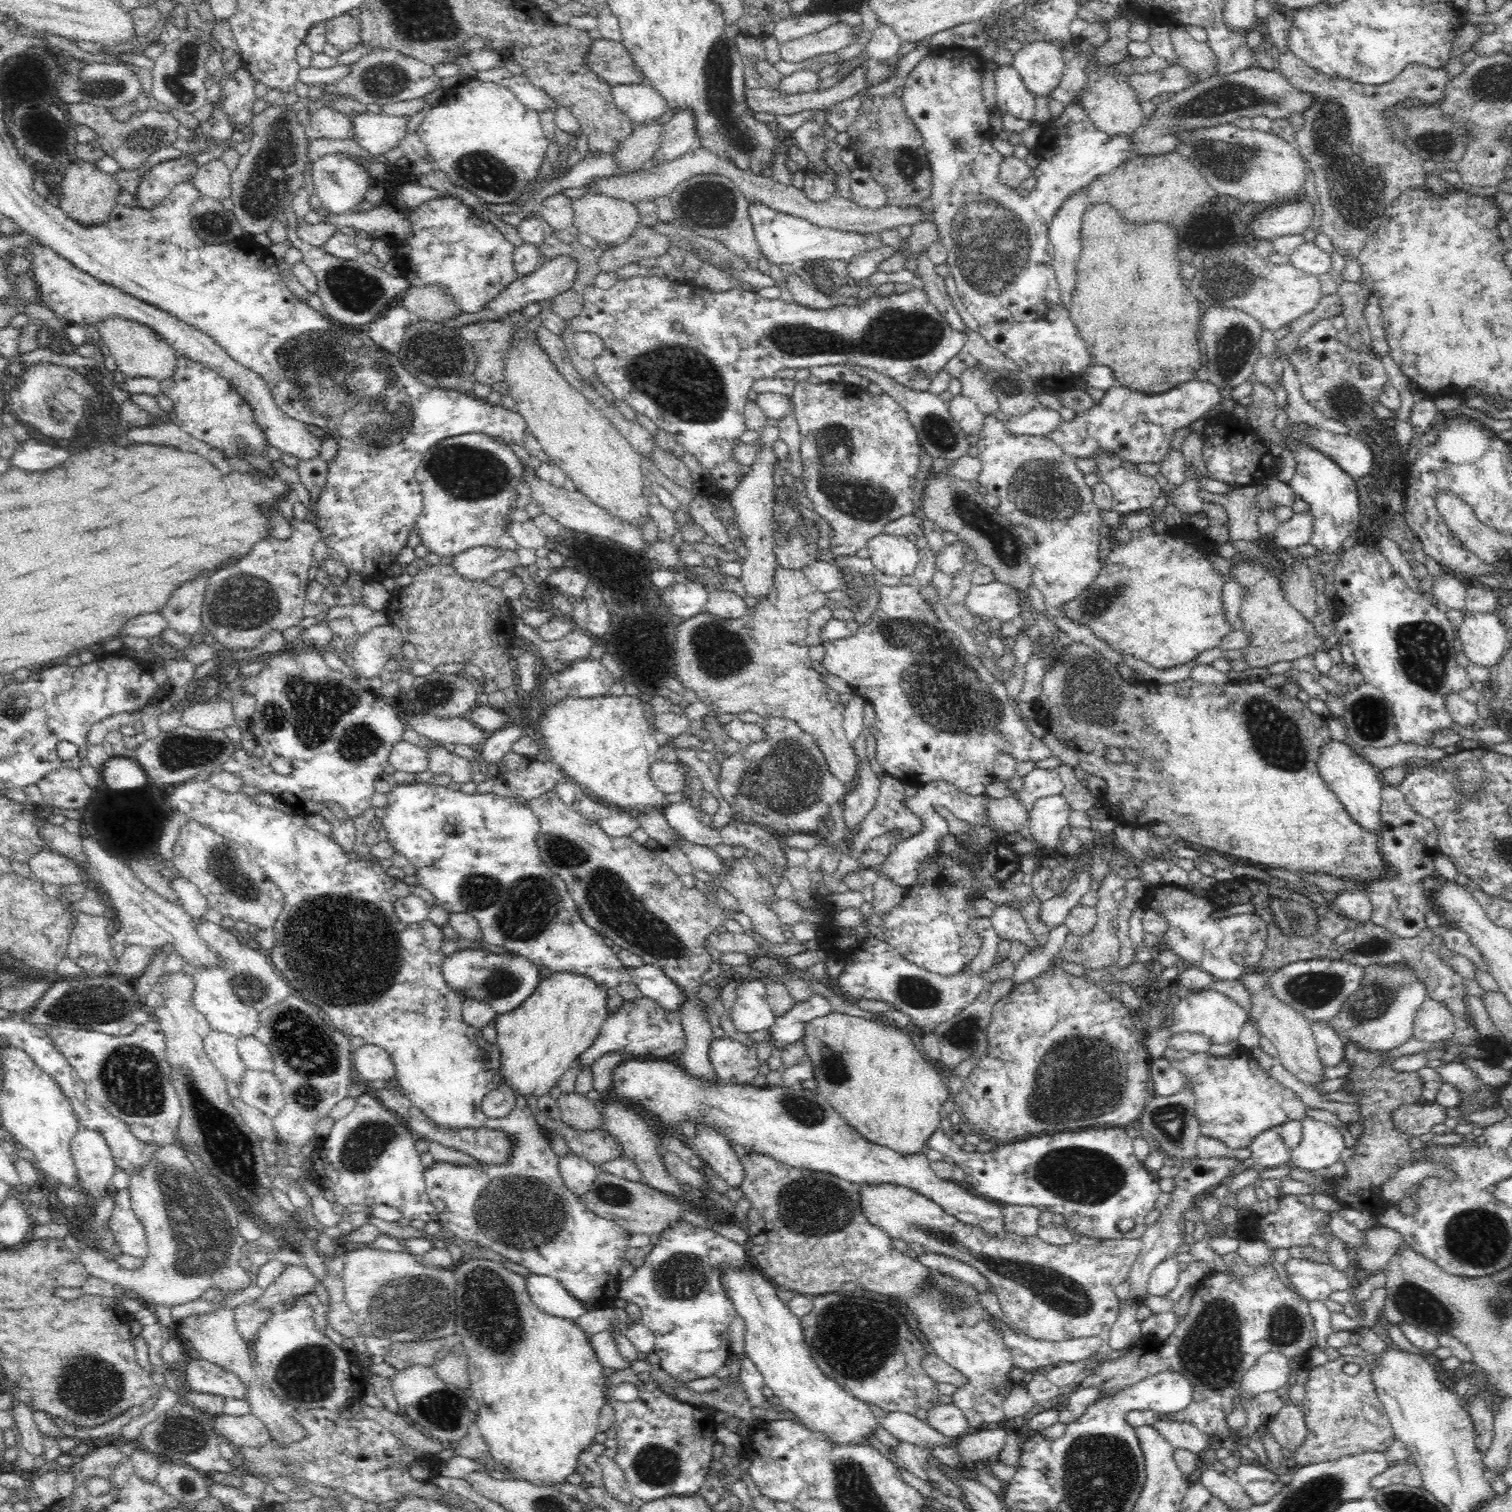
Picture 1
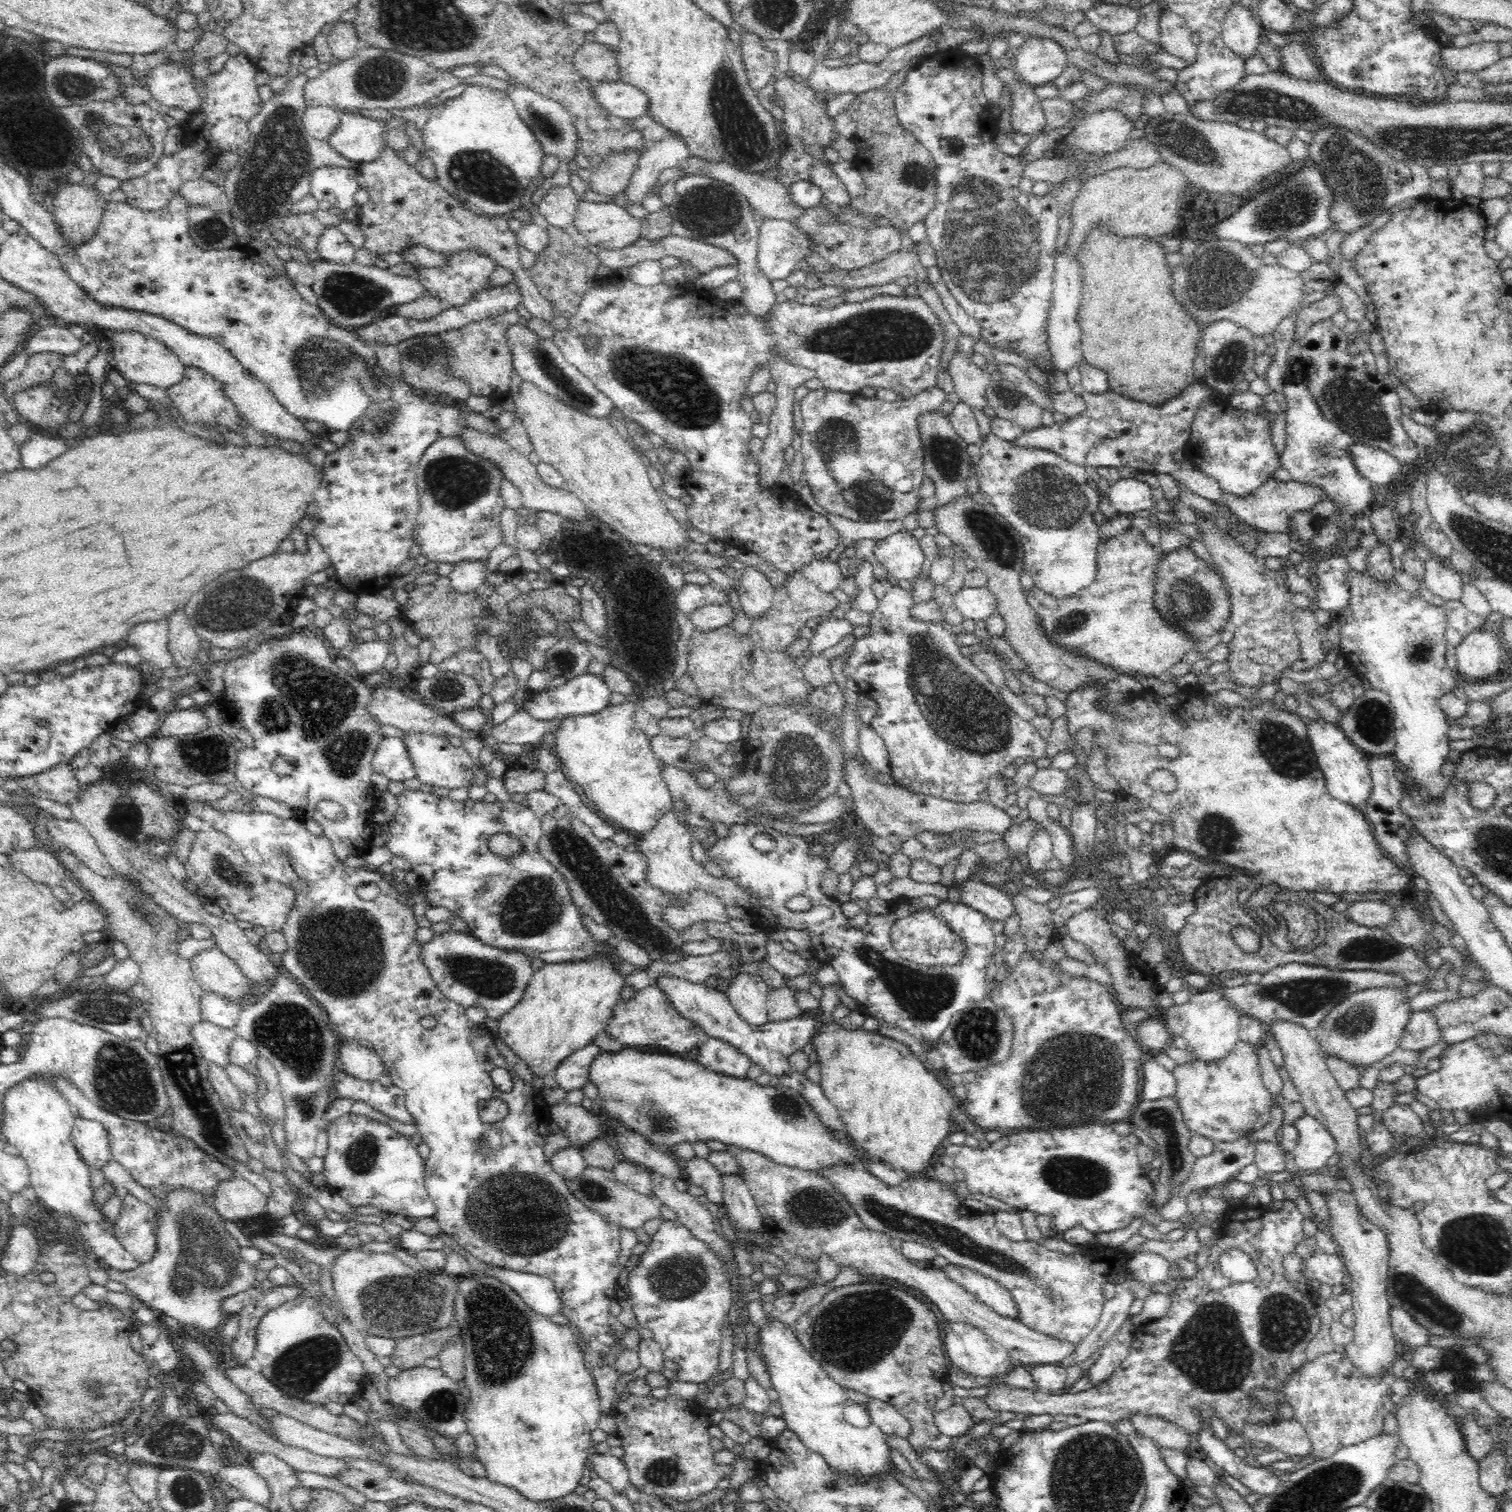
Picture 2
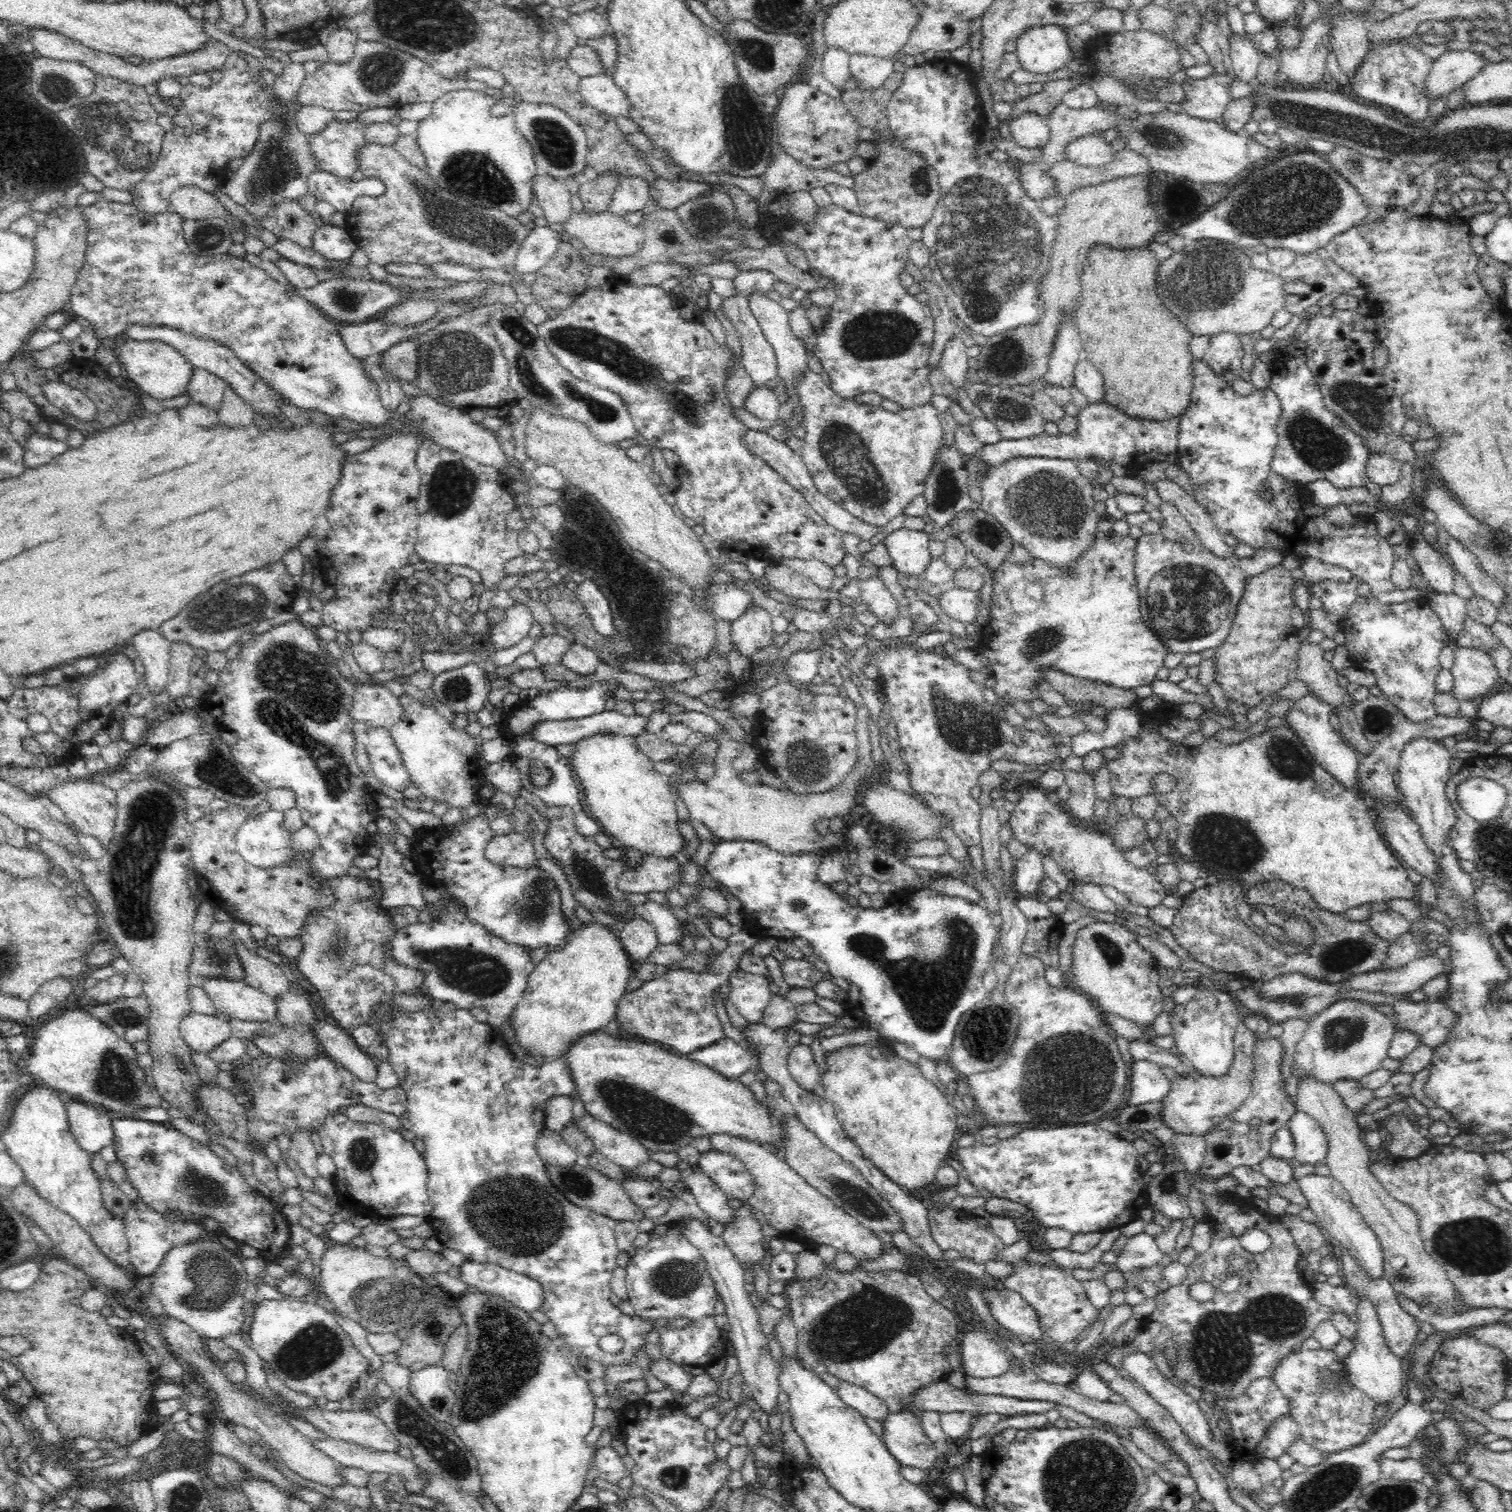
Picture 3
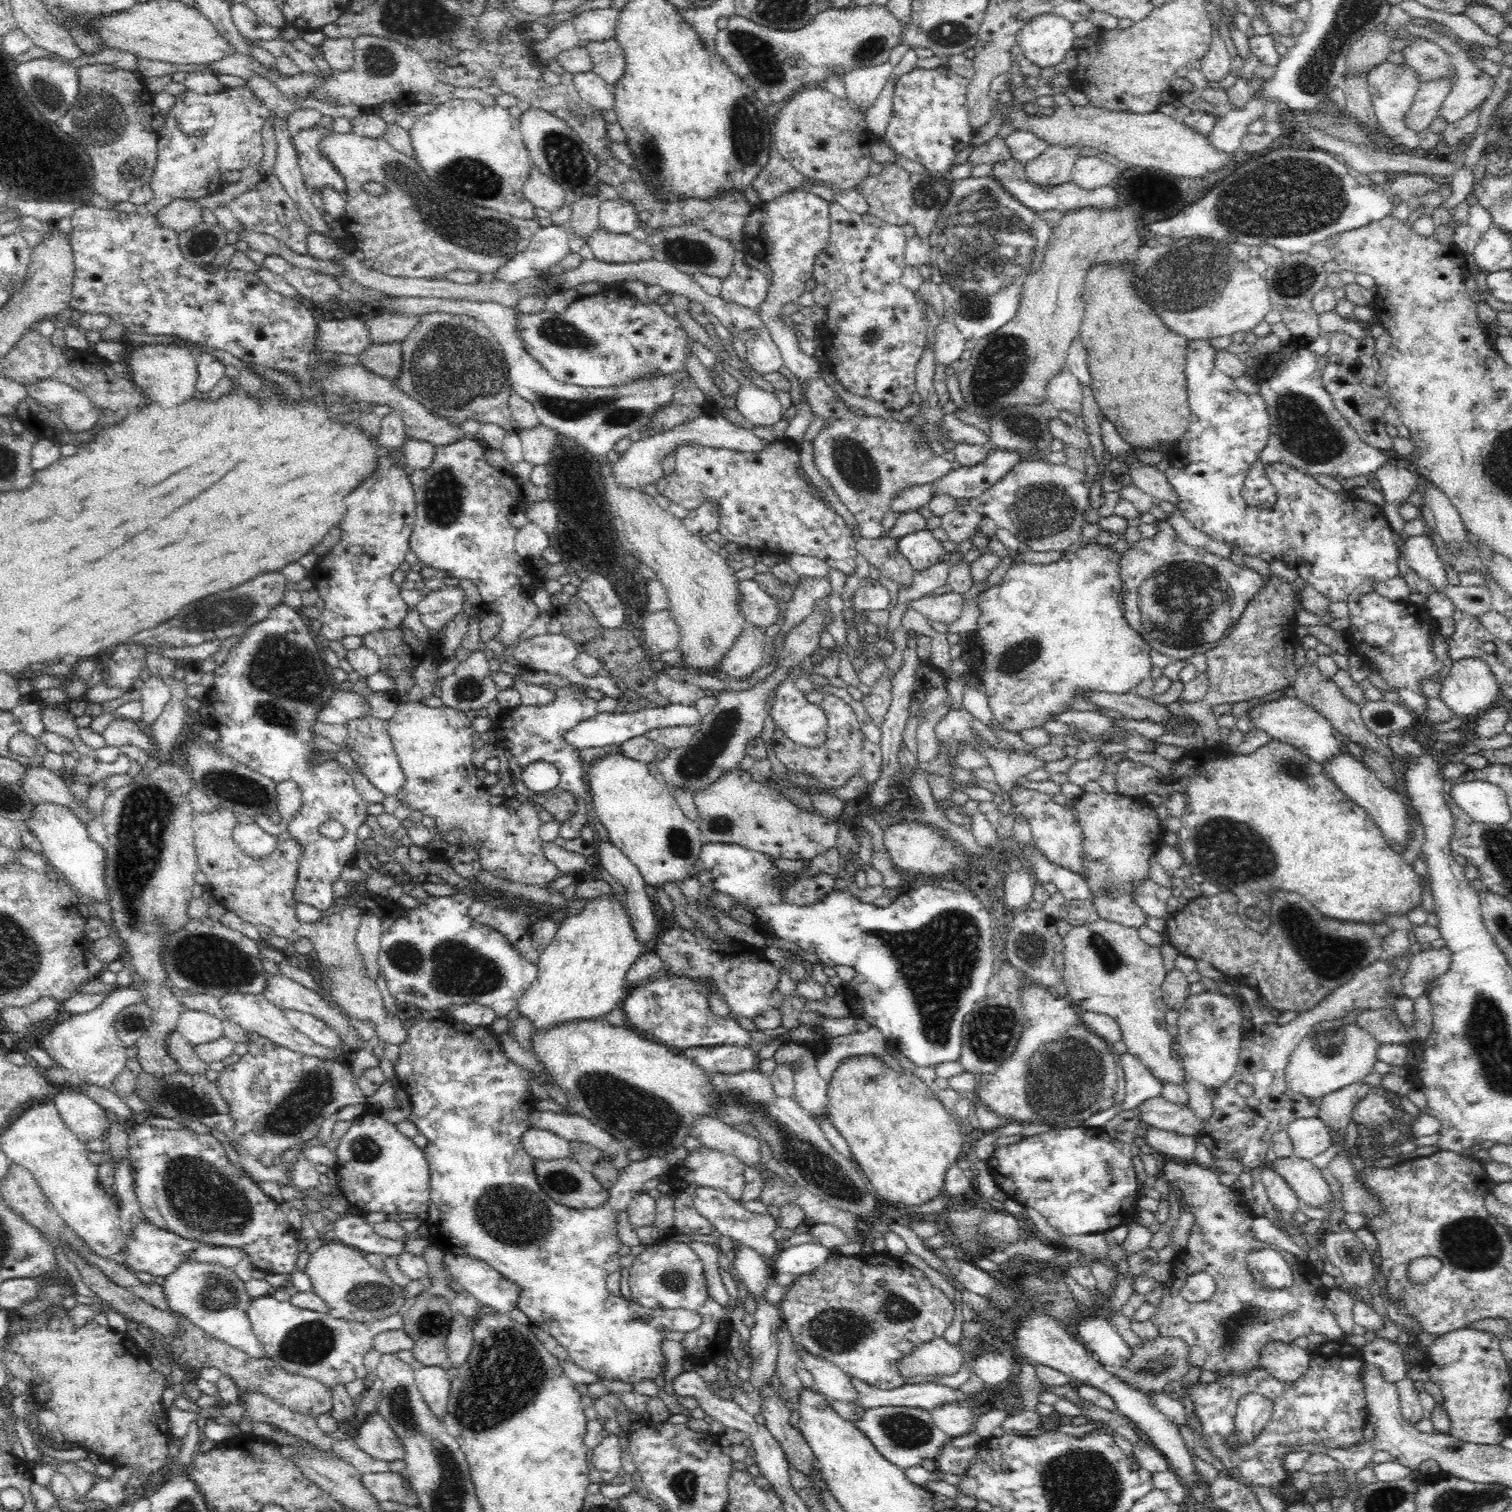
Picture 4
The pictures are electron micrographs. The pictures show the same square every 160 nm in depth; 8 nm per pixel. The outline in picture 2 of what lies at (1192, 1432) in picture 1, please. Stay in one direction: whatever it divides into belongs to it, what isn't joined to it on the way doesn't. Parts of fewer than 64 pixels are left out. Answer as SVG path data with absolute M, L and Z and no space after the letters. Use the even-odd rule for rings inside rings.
M1136 1414L1129 1422L1140 1434L1152 1439L1161 1448L1171 1448L1182 1452L1196 1451L1194 1435L1172 1422L1155 1415Z

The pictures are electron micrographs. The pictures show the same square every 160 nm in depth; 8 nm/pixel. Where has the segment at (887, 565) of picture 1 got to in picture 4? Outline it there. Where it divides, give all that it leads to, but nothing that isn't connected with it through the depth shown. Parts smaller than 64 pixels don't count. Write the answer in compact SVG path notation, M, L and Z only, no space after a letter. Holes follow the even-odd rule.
M928 529L905 535L897 539L897 543L900 554L909 560L915 571L921 571L936 564L946 553L941 542Z

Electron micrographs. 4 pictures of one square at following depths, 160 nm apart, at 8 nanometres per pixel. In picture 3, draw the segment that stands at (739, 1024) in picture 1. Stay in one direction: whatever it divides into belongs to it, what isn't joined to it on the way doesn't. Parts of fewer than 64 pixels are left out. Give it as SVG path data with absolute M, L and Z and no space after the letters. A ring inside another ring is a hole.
M736 969L729 978L729 999L749 1023L762 1023L773 994L770 979Z

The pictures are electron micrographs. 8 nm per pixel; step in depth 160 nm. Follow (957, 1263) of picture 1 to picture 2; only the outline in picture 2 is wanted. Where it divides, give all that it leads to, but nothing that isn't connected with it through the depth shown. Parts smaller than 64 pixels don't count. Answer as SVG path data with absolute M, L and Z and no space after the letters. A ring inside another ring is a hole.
M946 1264L941 1268L954 1282L976 1295L978 1300L1003 1317L1017 1319L1017 1306L1011 1292L995 1280L985 1277L976 1270L960 1265Z

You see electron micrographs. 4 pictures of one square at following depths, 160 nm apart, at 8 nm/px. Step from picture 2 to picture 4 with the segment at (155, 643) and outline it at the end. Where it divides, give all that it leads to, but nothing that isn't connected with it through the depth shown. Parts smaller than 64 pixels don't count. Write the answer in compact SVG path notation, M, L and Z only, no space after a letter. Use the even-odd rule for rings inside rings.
M158 675L146 676L139 685L144 714L139 718L140 728L149 732L151 724L160 716L170 700L171 692L165 679Z

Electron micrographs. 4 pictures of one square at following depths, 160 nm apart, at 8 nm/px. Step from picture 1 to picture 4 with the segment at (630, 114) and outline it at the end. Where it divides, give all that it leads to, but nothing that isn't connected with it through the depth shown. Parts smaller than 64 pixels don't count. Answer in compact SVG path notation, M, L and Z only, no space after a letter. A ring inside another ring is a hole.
M594 71L574 74L572 78L581 99L588 103L595 113L614 108L616 101L613 89Z

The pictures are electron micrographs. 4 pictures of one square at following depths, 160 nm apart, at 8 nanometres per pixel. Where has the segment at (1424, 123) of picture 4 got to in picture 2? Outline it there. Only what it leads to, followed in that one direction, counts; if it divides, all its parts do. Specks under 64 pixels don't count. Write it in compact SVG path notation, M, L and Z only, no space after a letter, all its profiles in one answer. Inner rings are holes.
M1478 42L1466 48L1452 48L1444 46L1442 57L1442 70L1449 68L1458 73L1463 70L1478 72L1500 60L1500 44L1498 42Z

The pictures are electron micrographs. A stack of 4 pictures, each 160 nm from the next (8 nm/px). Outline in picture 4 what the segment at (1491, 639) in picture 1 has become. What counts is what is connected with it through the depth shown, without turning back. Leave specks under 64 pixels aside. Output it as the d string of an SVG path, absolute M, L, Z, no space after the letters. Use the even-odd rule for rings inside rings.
M1474 657L1463 659L1453 662L1450 674L1445 677L1441 684L1439 697L1456 716L1476 718L1478 717L1476 714L1486 712L1492 706L1492 702L1496 701L1499 686L1485 660Z

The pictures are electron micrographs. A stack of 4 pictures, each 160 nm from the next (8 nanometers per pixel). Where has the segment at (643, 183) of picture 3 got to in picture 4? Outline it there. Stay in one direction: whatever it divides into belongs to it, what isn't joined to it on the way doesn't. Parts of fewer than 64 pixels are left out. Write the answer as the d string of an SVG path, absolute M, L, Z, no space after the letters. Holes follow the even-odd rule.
M622 197L602 200L598 212L599 226L610 233L631 234L639 226L638 211L632 201Z

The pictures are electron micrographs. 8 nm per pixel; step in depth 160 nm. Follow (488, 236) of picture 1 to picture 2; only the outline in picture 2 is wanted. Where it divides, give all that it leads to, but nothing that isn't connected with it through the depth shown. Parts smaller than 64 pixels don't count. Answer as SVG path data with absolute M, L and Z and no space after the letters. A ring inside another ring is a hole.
M468 249L454 254L442 253L441 255L446 264L443 267L434 267L433 269L428 267L418 268L417 279L420 281L420 284L426 287L426 290L429 290L429 294L437 296L447 307L462 306L478 292L490 289L488 276L494 272L497 266L494 263L494 259L488 257L486 253L476 249Z

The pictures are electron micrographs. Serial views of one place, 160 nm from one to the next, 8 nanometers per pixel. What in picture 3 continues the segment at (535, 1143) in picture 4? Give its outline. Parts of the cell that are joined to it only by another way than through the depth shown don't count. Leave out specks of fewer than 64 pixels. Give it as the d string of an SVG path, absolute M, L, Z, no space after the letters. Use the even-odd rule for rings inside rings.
M547 1128L542 1129L538 1134L536 1150L545 1164L552 1166L564 1168L576 1166L576 1164L588 1164L588 1158L570 1147L560 1132L551 1131Z

